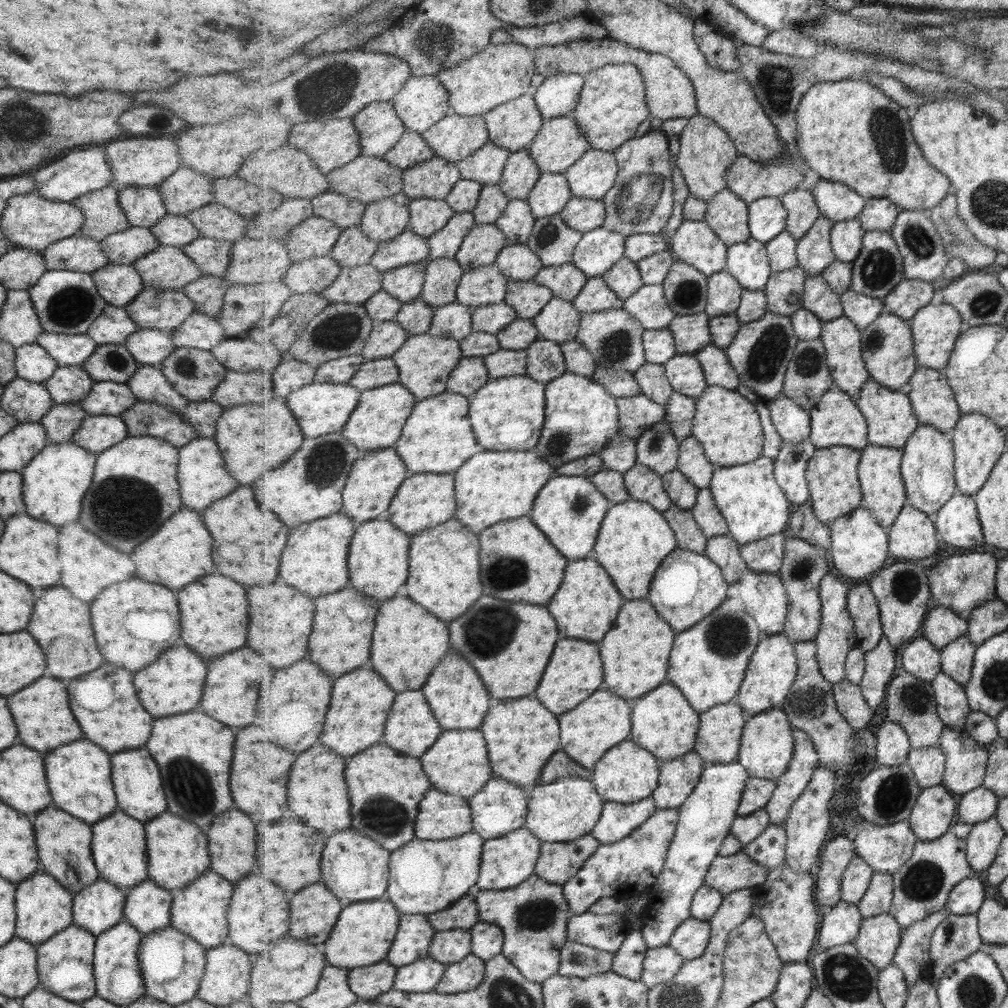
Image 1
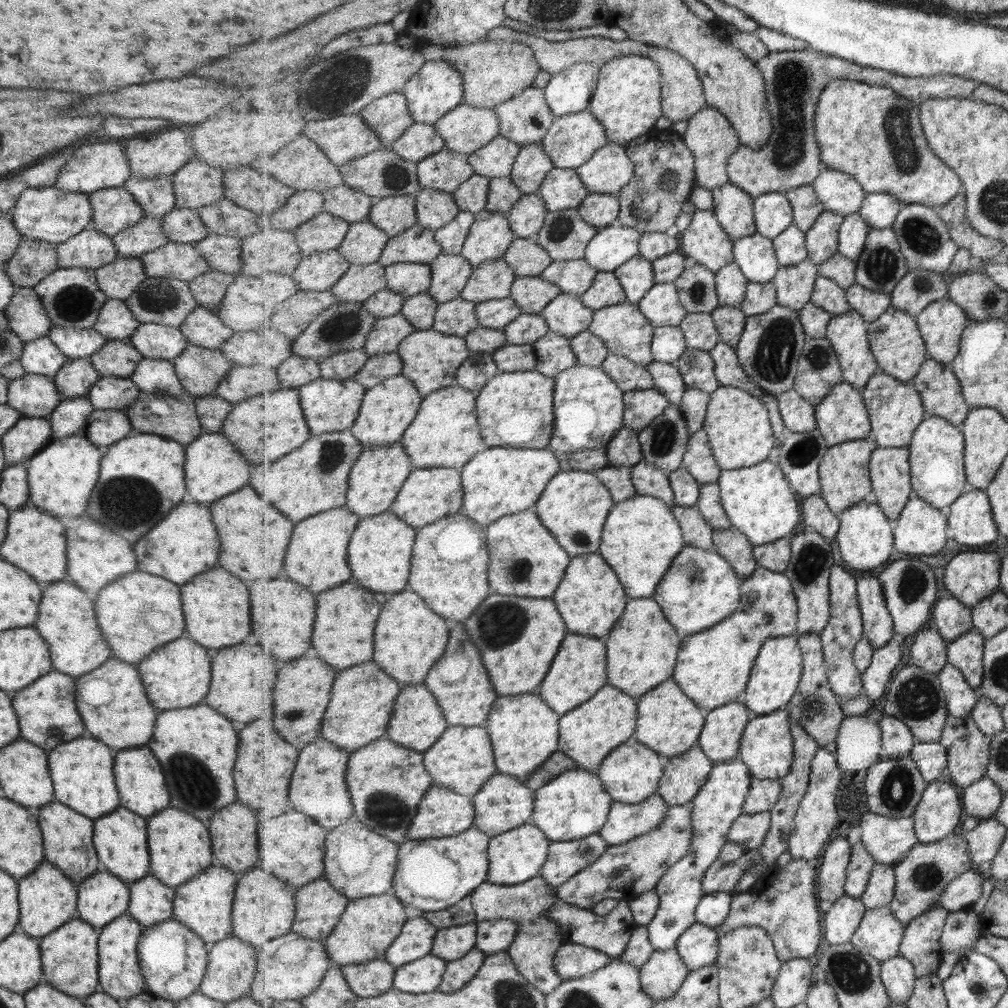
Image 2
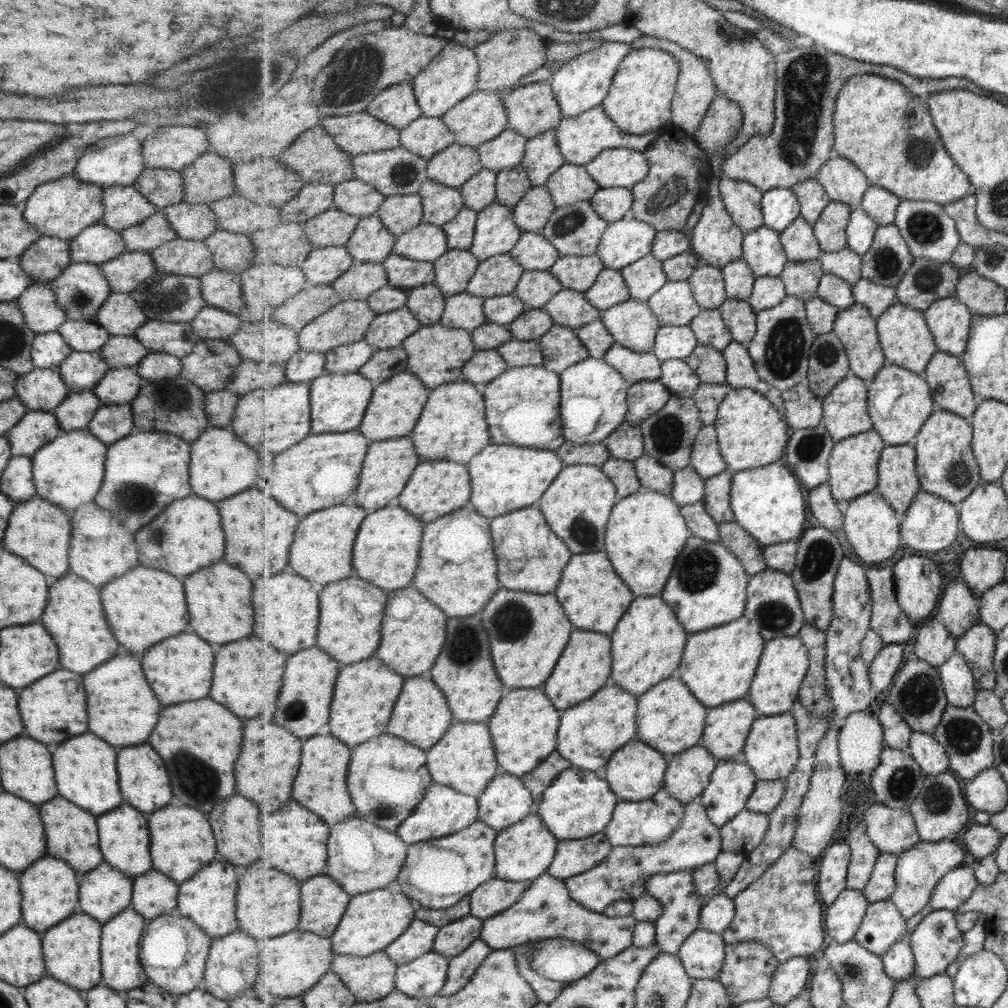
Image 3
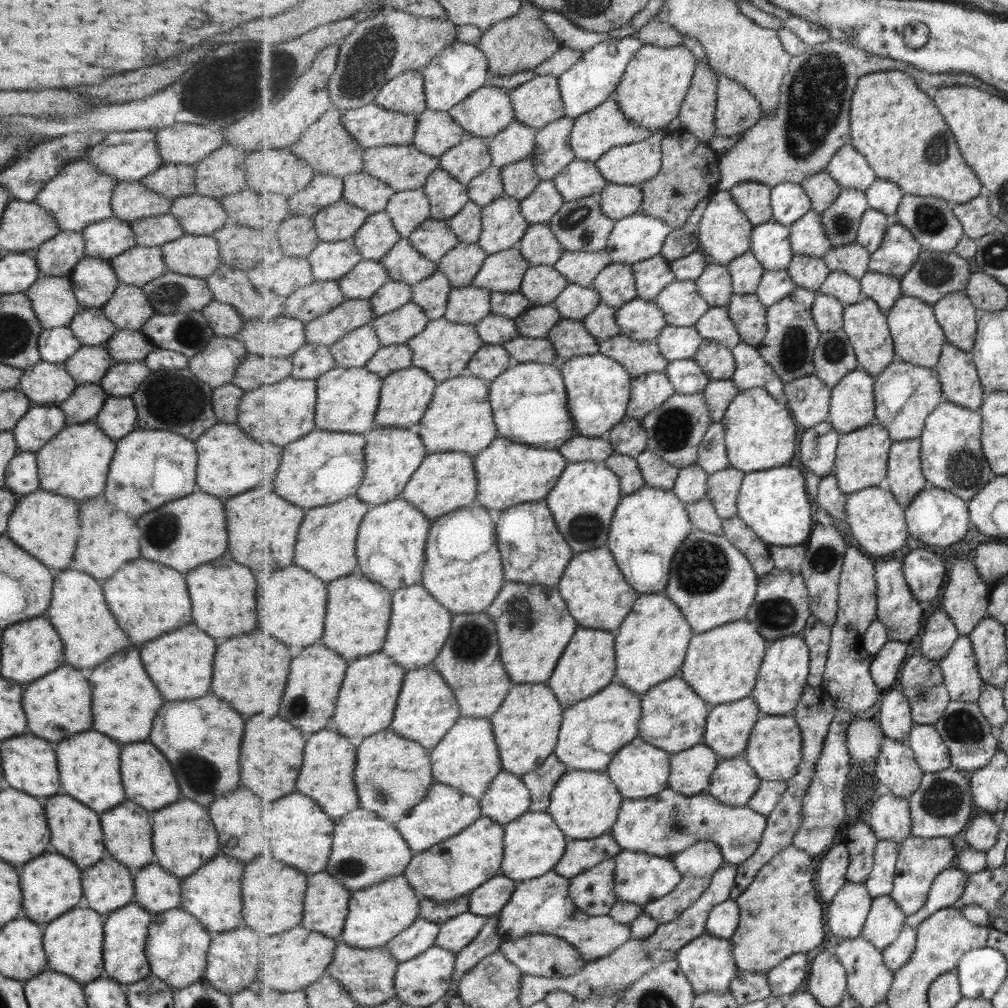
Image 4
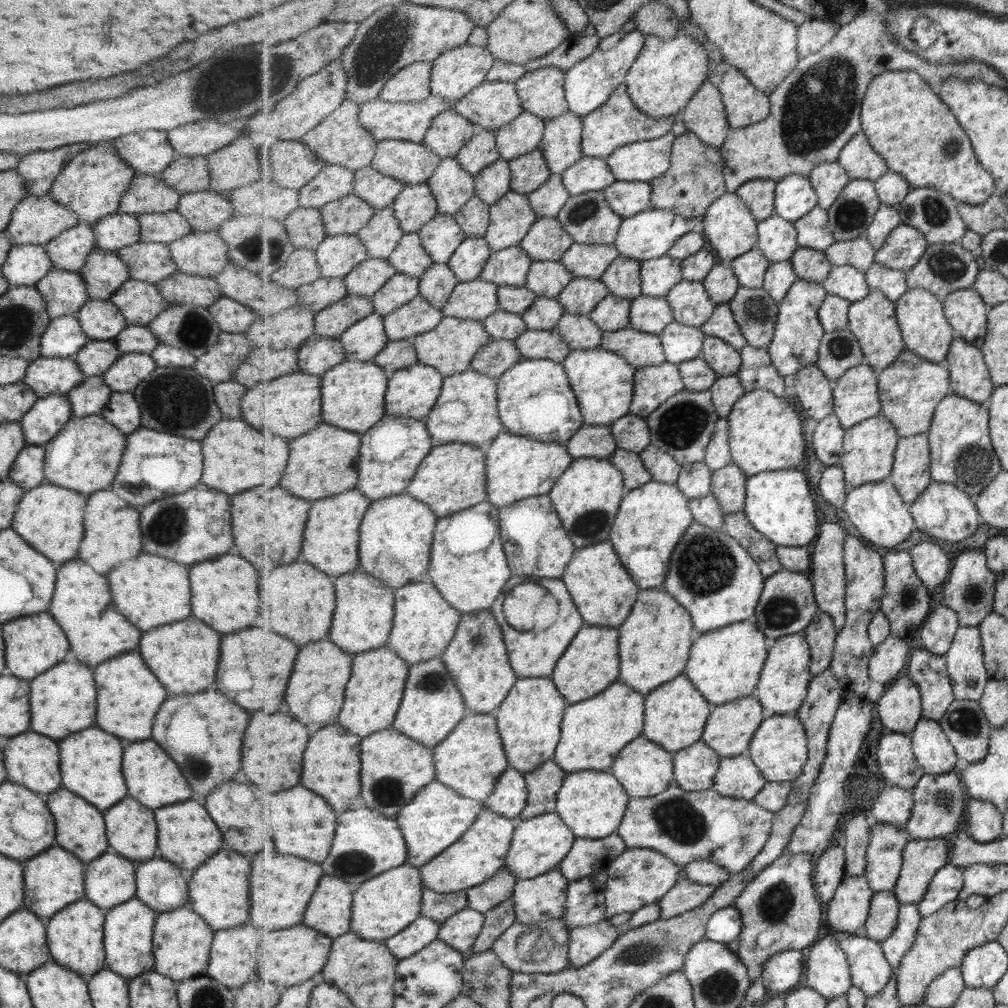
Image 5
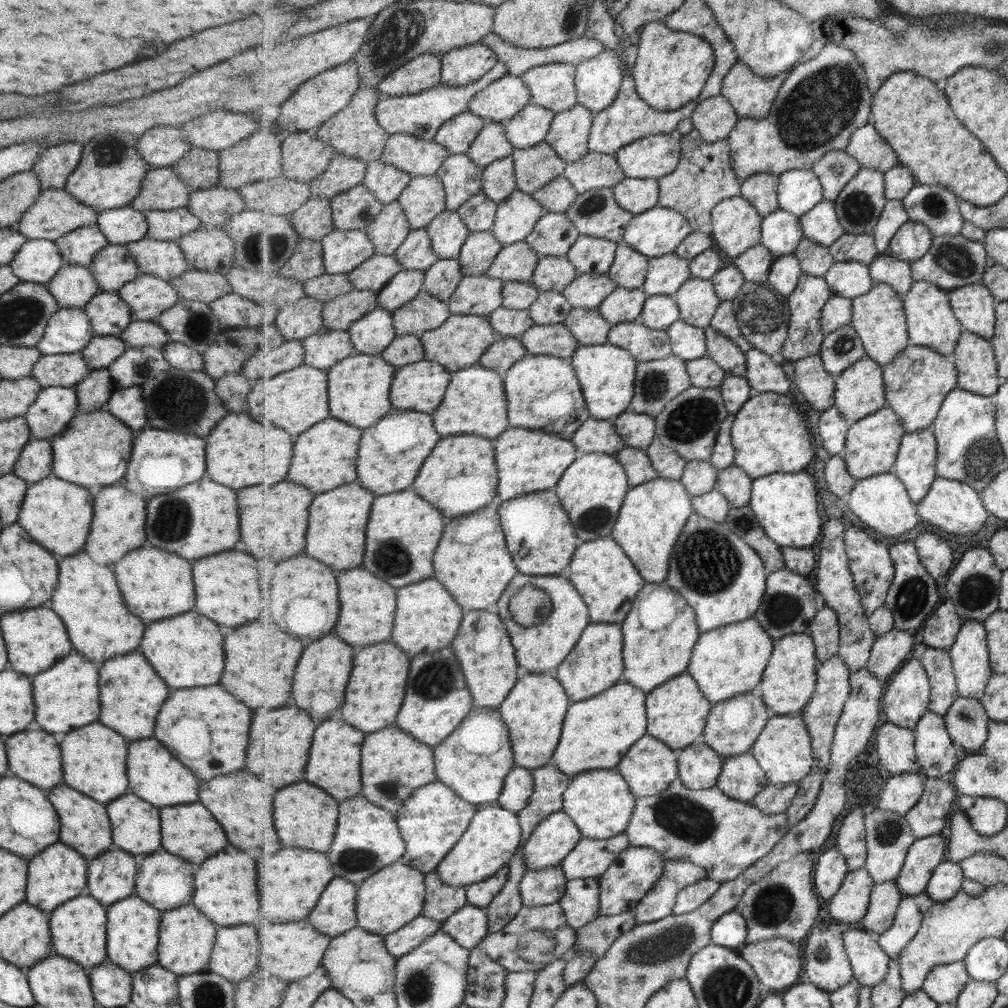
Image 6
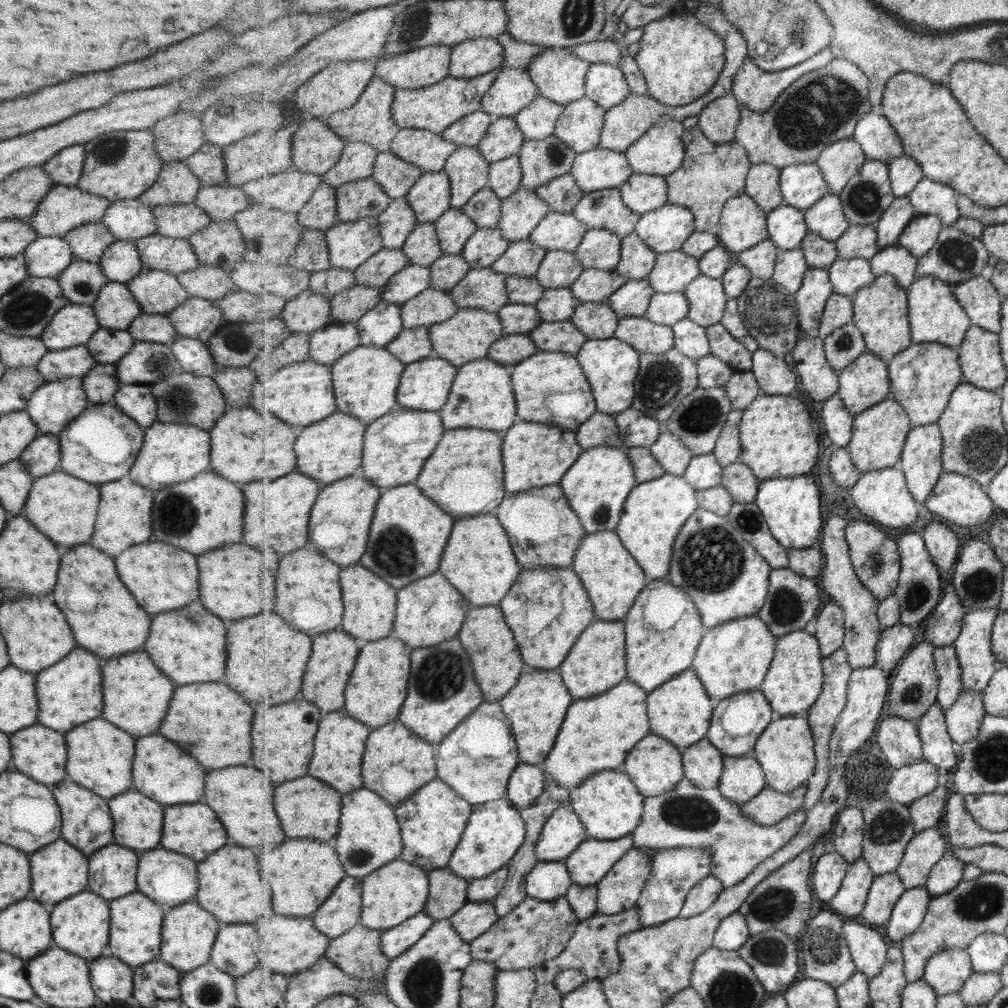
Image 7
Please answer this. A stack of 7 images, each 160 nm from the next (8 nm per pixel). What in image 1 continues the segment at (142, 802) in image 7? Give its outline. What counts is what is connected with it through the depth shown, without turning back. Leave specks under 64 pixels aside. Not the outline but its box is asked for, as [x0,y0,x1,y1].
[91,810,147,892]

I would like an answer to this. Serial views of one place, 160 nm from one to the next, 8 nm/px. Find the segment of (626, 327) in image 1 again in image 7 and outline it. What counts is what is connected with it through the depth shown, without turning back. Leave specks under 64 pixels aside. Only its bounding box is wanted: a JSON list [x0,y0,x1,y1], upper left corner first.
[644,293,690,328]

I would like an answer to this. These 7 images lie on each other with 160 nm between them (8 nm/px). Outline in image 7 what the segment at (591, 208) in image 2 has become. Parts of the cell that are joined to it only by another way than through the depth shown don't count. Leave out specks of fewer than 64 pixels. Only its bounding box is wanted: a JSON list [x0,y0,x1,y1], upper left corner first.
[621,173,669,214]

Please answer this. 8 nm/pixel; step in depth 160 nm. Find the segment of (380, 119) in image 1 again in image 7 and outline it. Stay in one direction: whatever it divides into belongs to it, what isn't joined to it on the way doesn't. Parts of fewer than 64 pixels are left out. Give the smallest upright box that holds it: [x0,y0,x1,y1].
[376,45,453,89]

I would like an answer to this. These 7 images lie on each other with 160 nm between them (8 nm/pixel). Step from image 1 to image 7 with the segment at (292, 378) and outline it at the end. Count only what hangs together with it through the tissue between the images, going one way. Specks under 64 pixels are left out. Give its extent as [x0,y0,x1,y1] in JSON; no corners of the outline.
[310,321,362,365]

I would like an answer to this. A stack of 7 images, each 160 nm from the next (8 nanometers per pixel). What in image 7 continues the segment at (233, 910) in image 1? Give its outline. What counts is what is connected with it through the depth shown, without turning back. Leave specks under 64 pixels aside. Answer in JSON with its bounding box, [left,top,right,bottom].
[257,838,348,916]

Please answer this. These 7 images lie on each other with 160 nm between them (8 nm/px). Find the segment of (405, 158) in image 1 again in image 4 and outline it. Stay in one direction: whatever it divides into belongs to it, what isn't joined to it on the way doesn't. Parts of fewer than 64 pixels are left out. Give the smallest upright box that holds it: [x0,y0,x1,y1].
[413,109,471,158]

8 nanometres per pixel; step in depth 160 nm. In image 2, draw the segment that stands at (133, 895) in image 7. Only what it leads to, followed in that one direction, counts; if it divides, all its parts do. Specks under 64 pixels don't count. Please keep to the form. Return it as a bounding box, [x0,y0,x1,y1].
[97,912,144,998]

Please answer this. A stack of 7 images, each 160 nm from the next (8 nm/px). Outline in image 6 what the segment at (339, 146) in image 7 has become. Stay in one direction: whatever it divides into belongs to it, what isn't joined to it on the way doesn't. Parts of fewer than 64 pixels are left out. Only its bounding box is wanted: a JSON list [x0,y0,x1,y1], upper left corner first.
[282,131,337,184]

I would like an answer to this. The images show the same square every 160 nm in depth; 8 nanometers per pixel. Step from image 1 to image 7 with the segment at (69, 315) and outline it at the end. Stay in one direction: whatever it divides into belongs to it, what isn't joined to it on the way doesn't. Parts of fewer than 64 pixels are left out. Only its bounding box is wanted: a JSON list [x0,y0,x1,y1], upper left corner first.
[98,240,141,283]

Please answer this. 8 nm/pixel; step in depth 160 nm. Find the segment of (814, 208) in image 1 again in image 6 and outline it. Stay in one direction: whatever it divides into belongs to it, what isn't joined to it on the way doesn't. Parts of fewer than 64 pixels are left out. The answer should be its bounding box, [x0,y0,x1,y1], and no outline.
[812,149,862,202]

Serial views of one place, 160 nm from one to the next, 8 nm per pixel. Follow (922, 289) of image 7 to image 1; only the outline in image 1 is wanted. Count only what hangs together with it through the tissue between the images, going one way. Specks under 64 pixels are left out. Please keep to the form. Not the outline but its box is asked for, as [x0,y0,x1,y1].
[862,313,918,390]

